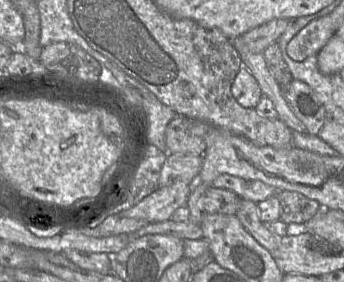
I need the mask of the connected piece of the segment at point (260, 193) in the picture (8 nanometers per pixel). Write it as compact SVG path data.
M229 174L218 176L212 183L213 187L231 190L240 198L259 203L271 196L277 195L279 190L258 180L245 180Z

